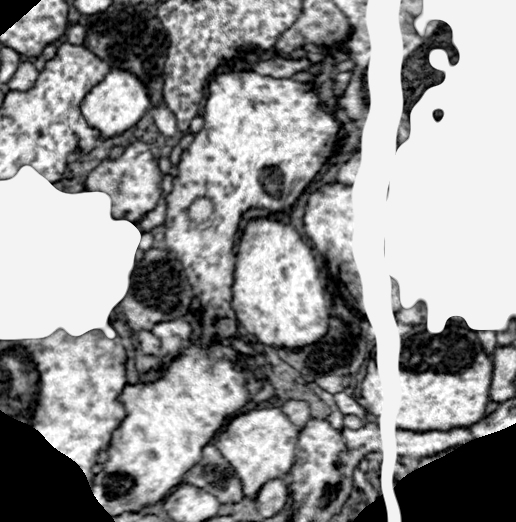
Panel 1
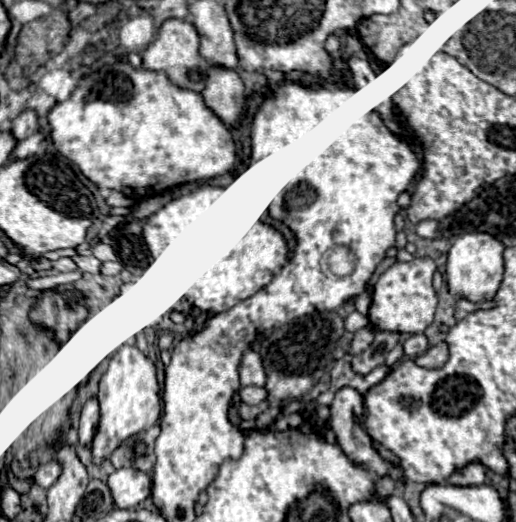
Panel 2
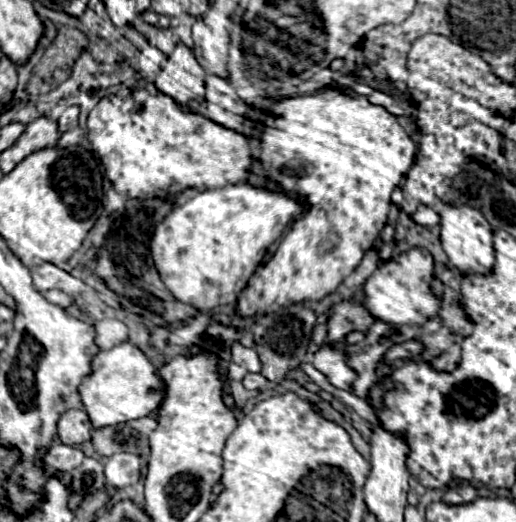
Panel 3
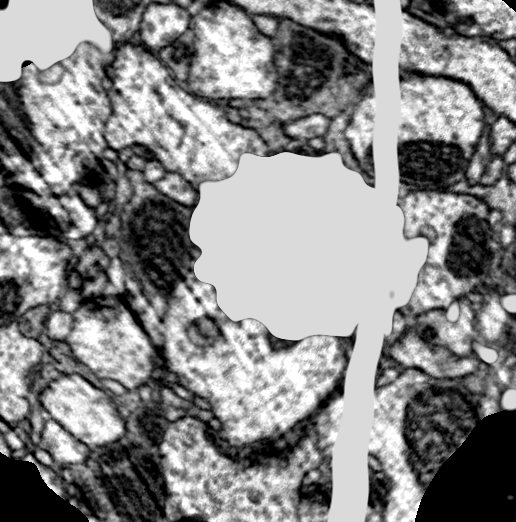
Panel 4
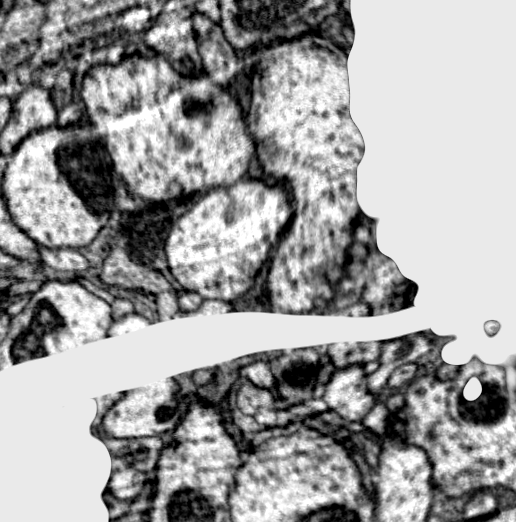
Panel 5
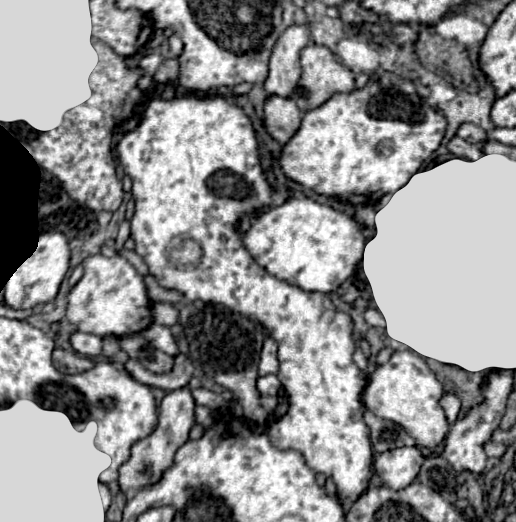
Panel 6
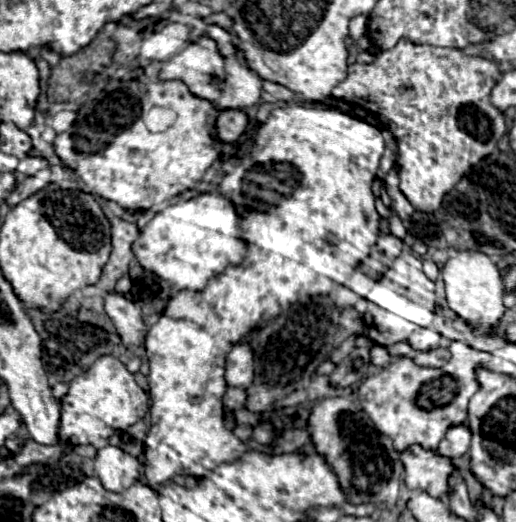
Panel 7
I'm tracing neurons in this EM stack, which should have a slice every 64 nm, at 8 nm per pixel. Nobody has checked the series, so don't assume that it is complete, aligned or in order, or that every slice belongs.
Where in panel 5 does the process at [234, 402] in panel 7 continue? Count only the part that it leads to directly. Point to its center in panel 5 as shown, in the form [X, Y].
[266, 417]

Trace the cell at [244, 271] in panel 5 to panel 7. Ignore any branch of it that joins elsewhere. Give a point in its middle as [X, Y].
[190, 244]

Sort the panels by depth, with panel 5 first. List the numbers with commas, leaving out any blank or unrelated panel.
5, 3, 1, 2, 6, 4, 7

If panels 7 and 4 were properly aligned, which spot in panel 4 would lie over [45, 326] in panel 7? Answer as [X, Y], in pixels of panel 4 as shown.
[345, 63]

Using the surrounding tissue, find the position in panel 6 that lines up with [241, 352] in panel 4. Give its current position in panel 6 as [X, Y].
[190, 208]

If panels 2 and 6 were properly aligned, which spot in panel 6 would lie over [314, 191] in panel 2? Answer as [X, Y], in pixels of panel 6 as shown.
[204, 177]

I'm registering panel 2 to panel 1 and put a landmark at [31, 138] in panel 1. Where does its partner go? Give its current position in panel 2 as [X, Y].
[496, 338]

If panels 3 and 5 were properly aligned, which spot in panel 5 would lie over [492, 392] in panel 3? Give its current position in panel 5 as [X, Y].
[497, 396]

